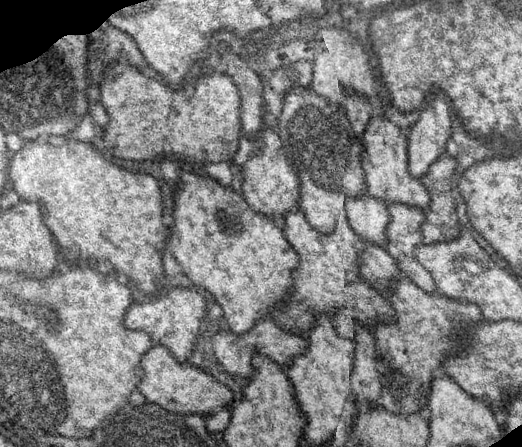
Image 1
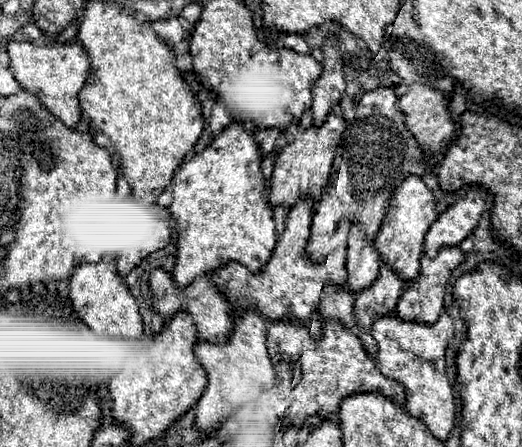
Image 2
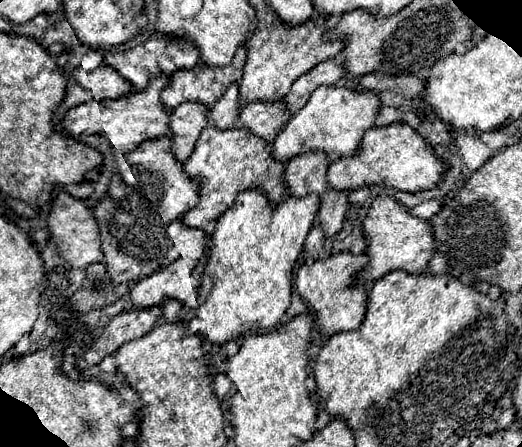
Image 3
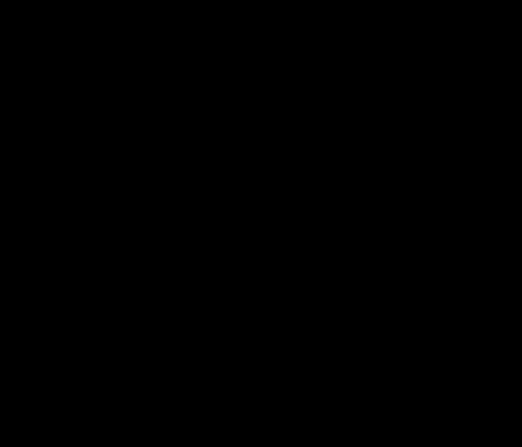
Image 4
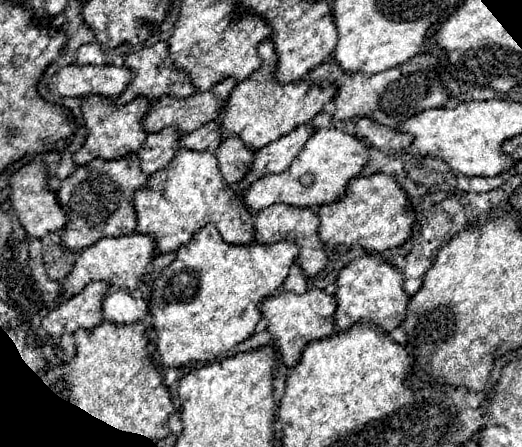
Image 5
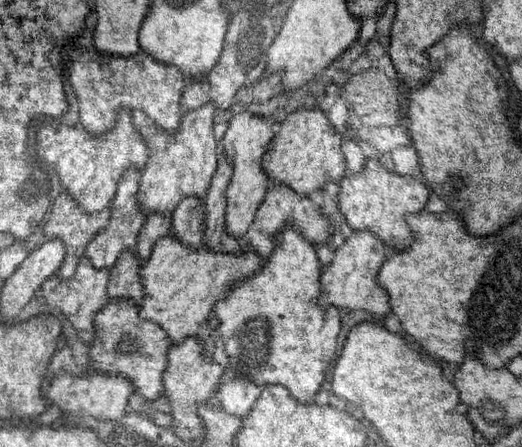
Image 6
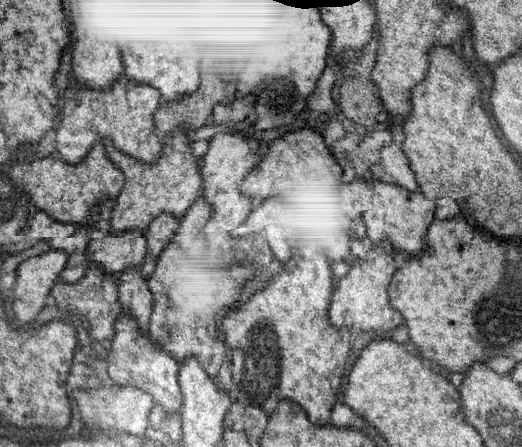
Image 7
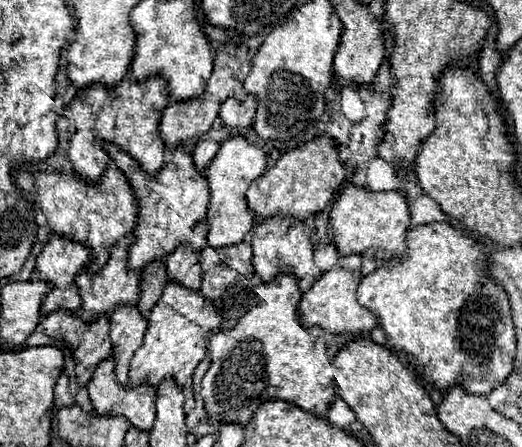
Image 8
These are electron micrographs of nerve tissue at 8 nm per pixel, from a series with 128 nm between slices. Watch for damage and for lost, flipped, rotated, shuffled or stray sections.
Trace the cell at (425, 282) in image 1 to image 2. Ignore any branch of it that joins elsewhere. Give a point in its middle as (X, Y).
(376, 300)

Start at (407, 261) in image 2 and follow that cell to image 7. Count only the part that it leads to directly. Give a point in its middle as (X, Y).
(97, 295)

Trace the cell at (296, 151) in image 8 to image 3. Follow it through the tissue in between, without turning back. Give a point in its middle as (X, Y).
(398, 156)

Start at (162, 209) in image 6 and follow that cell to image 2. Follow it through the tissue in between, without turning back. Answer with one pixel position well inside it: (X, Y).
(335, 369)

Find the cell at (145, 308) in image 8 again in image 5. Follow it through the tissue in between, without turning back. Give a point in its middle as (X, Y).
(210, 136)

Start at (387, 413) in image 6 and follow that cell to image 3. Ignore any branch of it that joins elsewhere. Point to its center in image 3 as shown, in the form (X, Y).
(265, 408)

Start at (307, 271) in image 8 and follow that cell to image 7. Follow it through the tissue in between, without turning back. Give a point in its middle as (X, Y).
(273, 216)

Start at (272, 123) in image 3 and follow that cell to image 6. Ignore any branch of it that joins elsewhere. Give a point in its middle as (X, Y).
(189, 221)

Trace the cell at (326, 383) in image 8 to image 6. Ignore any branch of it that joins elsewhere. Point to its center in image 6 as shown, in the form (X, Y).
(284, 340)

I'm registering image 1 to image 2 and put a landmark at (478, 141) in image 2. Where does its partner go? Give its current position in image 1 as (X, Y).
(401, 30)

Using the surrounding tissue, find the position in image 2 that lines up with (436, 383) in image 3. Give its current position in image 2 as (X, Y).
(8, 192)

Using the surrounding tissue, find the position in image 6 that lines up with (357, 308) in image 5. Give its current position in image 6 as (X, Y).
(385, 207)

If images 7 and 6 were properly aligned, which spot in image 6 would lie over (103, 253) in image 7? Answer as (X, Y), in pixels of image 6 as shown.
(92, 258)

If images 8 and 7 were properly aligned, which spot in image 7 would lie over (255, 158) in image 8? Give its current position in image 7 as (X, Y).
(244, 166)

